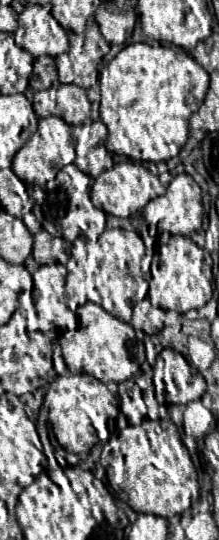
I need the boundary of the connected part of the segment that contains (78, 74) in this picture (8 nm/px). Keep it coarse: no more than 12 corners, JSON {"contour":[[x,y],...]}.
{"contour":[[95,21],[55,58],[62,84],[88,89],[110,51]]}

